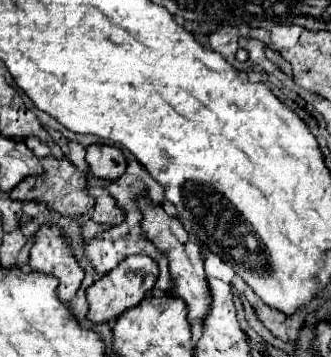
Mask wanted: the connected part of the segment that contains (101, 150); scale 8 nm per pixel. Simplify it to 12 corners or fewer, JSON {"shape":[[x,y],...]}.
{"shape":[[90,145],[90,173],[118,179],[126,171],[124,153],[114,145]]}

